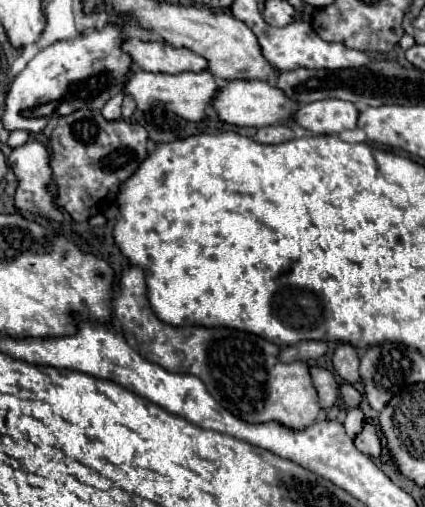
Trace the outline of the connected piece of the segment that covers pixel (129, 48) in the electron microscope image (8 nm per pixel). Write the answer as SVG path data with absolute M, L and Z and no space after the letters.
M129 37L121 43L121 49L145 71L151 73L183 73L203 71L207 61L189 49L173 49L165 41L141 41Z

